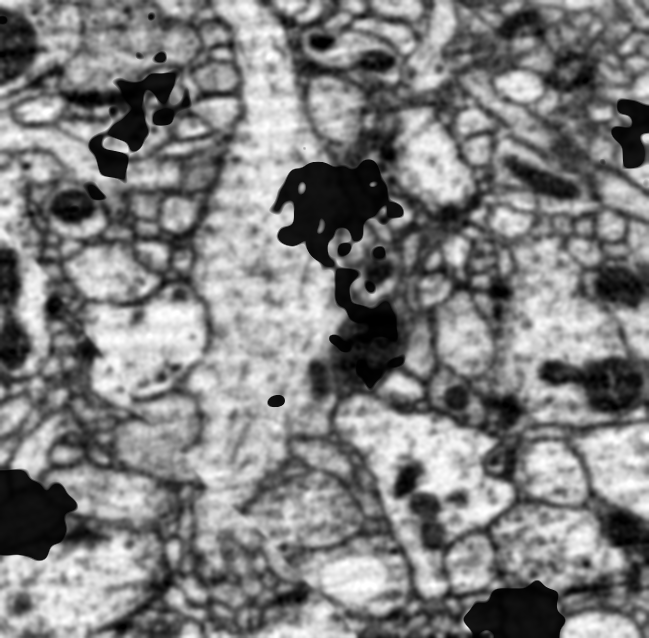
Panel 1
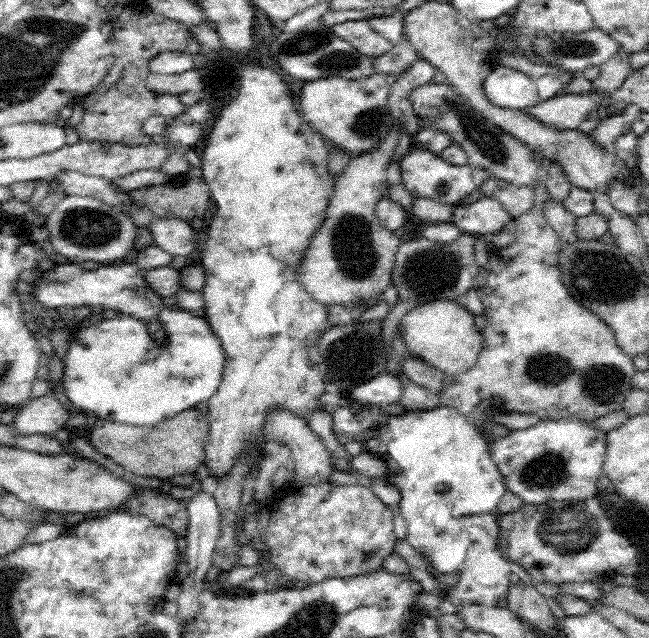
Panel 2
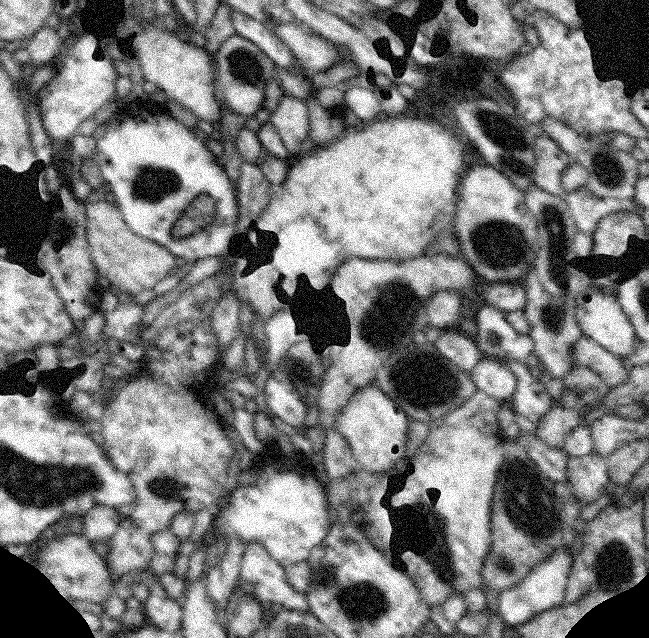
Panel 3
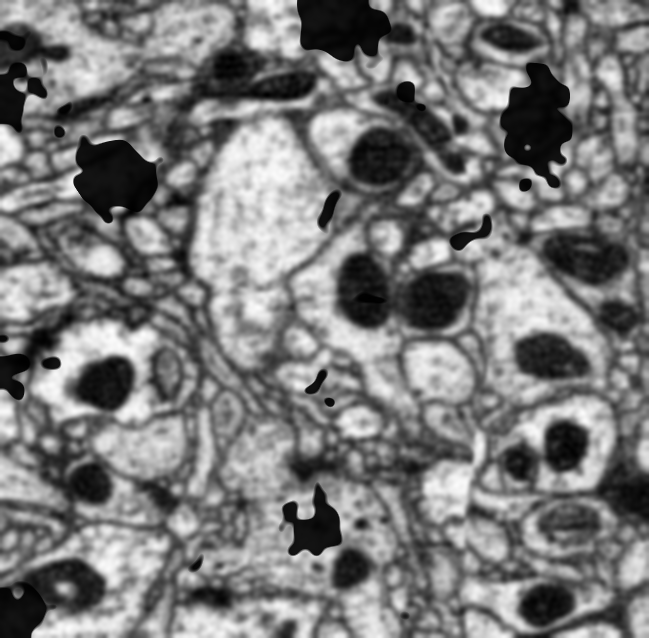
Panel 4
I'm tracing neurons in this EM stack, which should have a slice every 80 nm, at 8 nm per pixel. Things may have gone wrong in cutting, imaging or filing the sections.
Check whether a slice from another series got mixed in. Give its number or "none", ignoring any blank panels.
none

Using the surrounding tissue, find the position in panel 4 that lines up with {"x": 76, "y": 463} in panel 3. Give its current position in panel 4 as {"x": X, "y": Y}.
{"x": 277, "y": 621}

